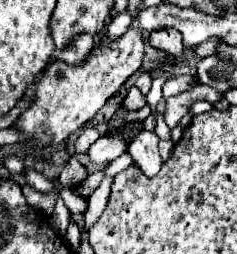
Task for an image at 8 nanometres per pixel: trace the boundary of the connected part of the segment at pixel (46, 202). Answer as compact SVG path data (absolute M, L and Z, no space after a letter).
M29 184L23 186L23 194L29 202L29 206L37 208L37 210L43 210L47 216L53 214L53 206L55 206L55 198L57 198L57 192L51 192L51 194L43 194L35 188L31 188Z

